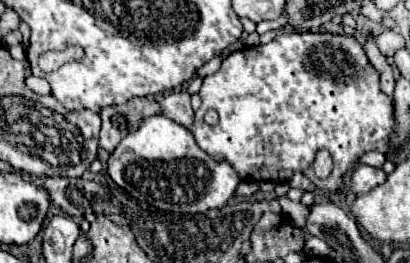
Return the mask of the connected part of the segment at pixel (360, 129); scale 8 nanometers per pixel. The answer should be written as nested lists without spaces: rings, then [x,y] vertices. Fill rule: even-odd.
[[[281,34],[265,46],[241,48],[229,54],[221,68],[203,80],[199,94],[203,102],[191,126],[195,142],[215,160],[233,164],[243,180],[285,182],[293,172],[303,172],[317,188],[337,190],[343,174],[357,164],[363,152],[387,152],[387,136],[393,128],[393,100],[379,90],[379,76],[353,36]],[[209,108],[219,112],[219,122],[215,126],[203,122]],[[321,148],[329,150],[333,158],[333,172],[325,180],[313,174],[313,160]]]

